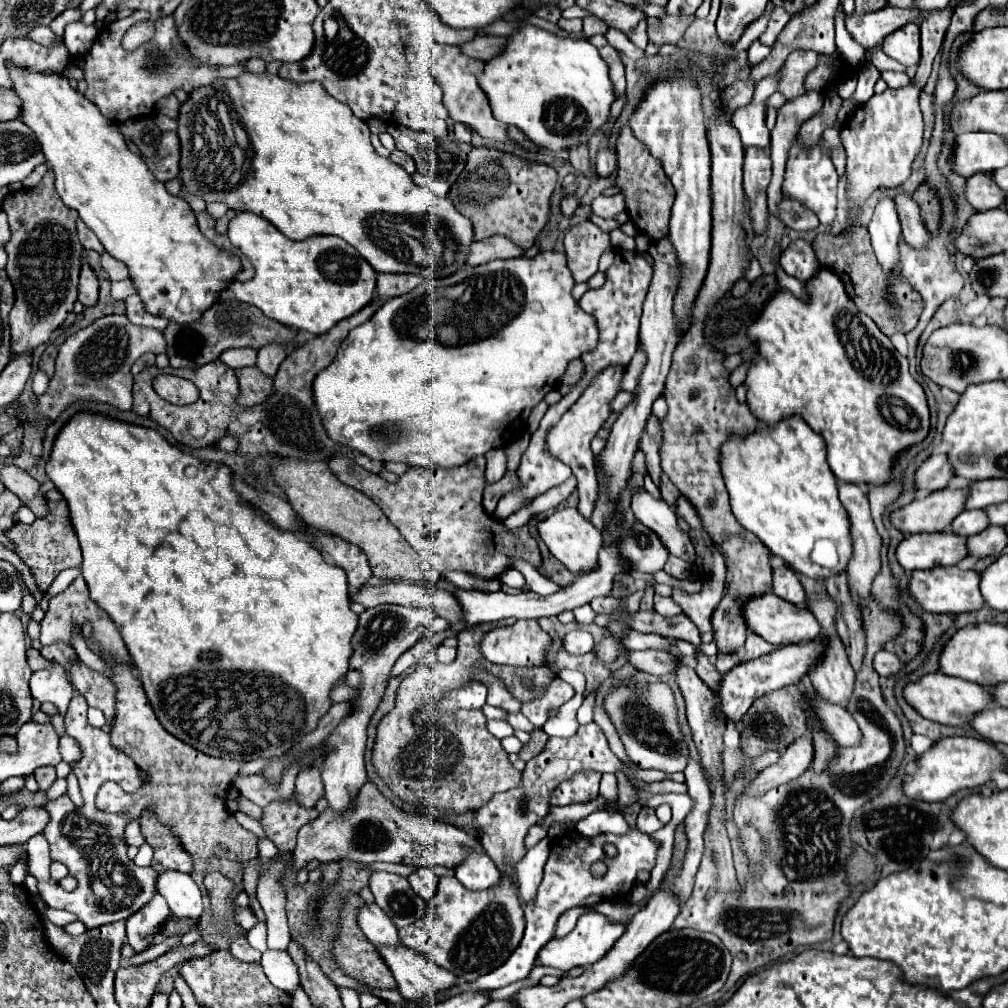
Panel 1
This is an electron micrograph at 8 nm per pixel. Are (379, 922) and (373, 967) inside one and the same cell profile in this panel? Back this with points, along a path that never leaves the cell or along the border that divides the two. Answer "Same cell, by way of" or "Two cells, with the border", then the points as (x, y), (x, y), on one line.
Two cells, with the border (367, 904), (361, 907), (361, 910), (358, 912), (357, 921), (365, 937), (374, 946), (378, 947)

